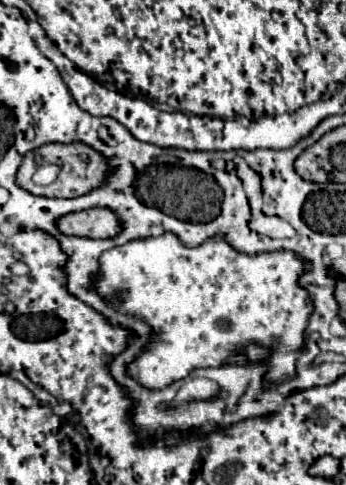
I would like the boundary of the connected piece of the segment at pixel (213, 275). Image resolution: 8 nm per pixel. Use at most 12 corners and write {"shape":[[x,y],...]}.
{"shape":[[139,238],[91,288],[151,326],[127,364],[163,390],[193,368],[295,378],[315,310],[297,252]]}

